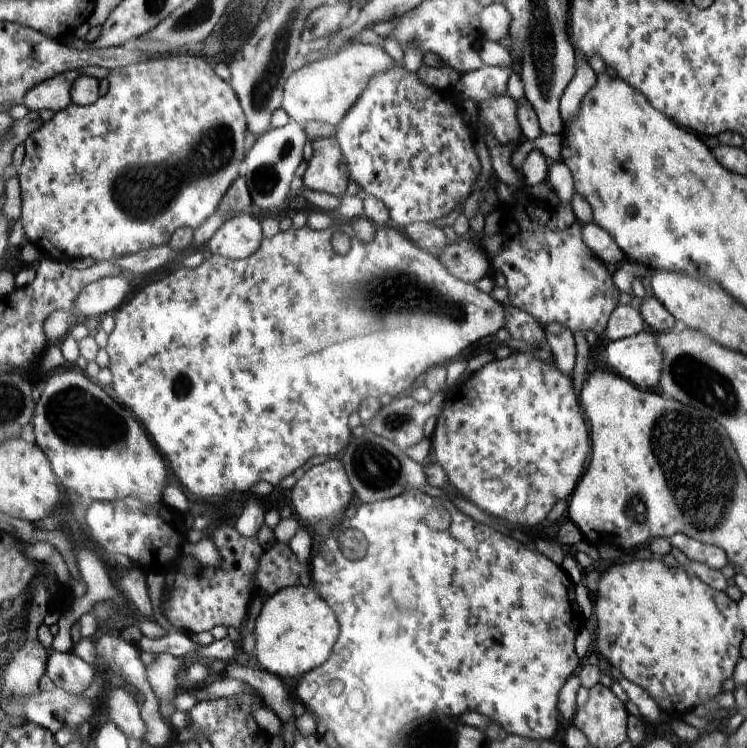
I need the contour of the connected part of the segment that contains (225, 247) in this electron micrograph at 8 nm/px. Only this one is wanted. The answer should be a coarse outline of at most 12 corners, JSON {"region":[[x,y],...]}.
{"region":[[245,211],[208,240],[214,255],[246,259],[260,249],[258,217]]}

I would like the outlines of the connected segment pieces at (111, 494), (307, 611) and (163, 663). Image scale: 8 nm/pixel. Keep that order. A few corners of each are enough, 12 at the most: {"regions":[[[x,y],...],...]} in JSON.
{"regions":[[[83,372],[50,374],[37,446],[88,501],[156,505],[166,466]],[[313,586],[264,602],[255,665],[296,678],[337,643],[333,608]],[[172,654],[156,655],[148,667],[150,687],[162,721],[171,726],[182,662]]]}

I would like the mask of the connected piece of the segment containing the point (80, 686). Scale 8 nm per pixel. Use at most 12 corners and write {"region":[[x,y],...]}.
{"region":[[49,651],[45,674],[65,692],[83,694],[95,667]]}

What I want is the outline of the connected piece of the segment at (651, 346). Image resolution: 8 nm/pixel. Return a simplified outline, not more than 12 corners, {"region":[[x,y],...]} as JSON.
{"region":[[650,332],[610,341],[610,370],[641,390],[661,381]]}

